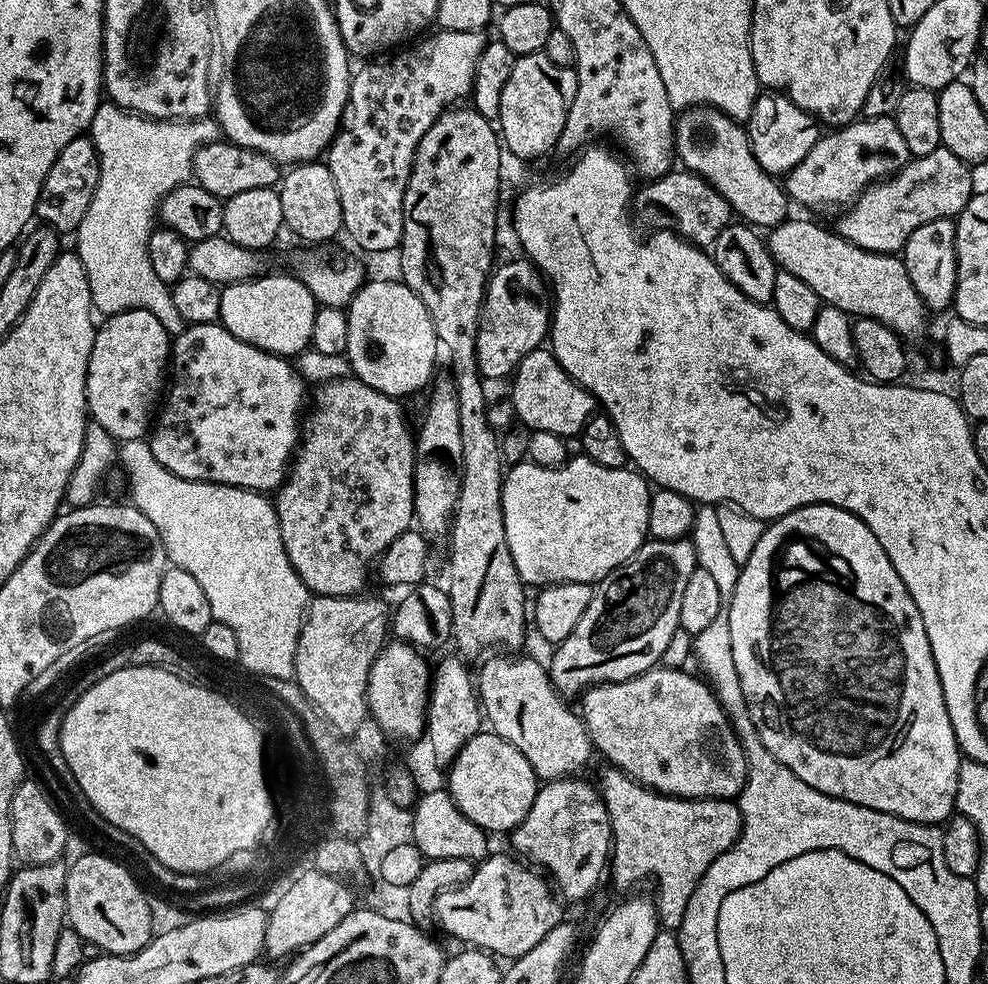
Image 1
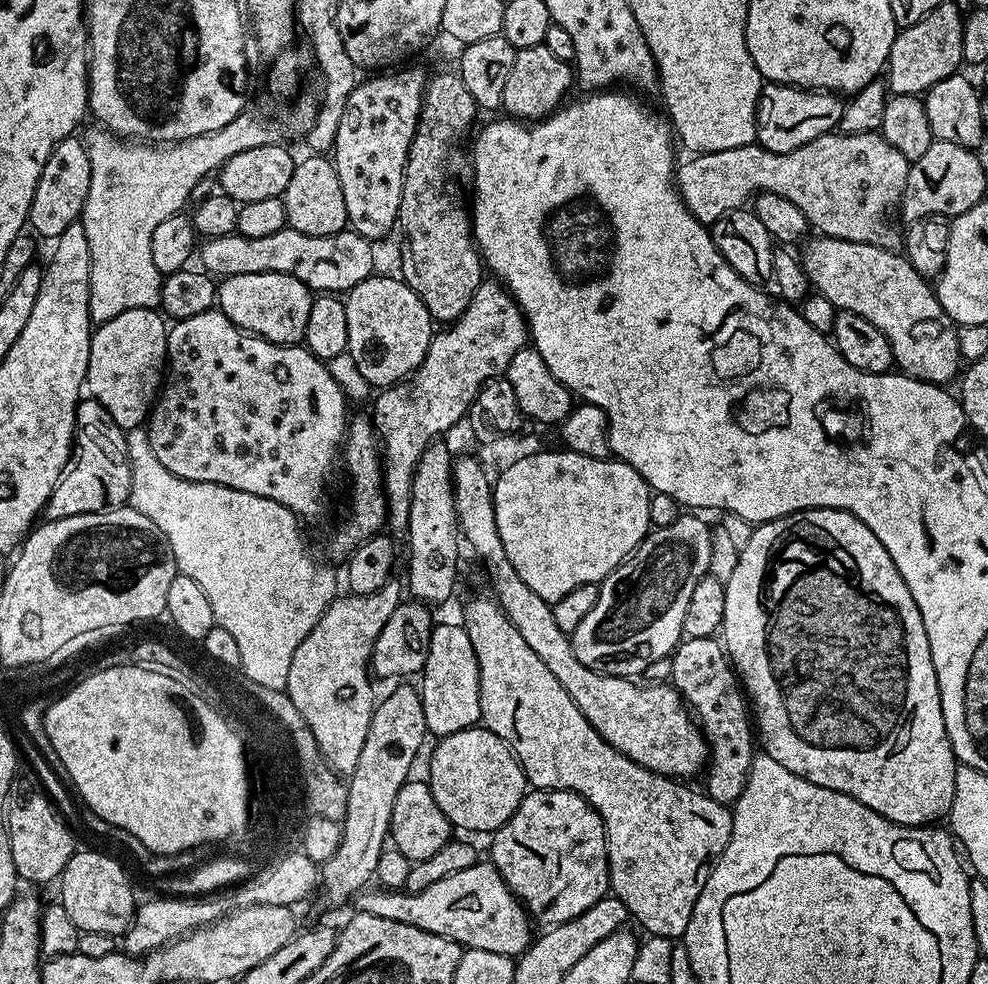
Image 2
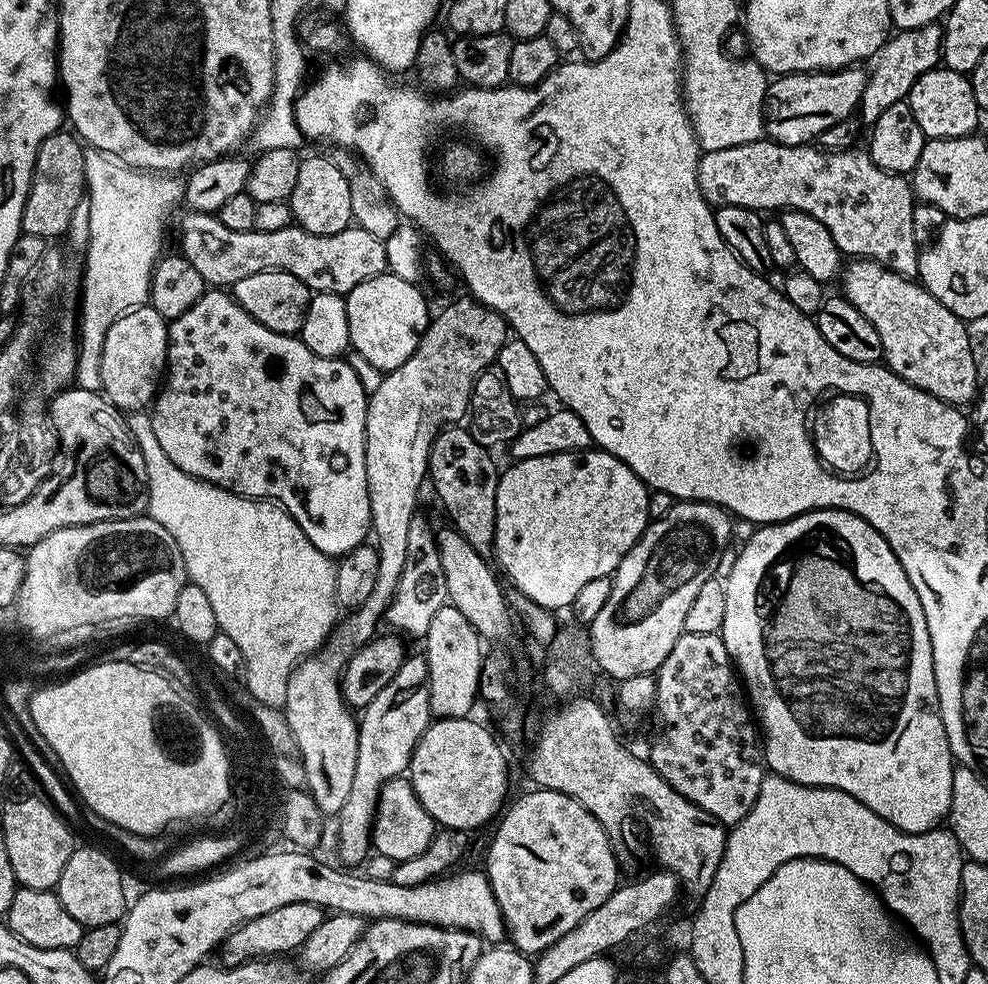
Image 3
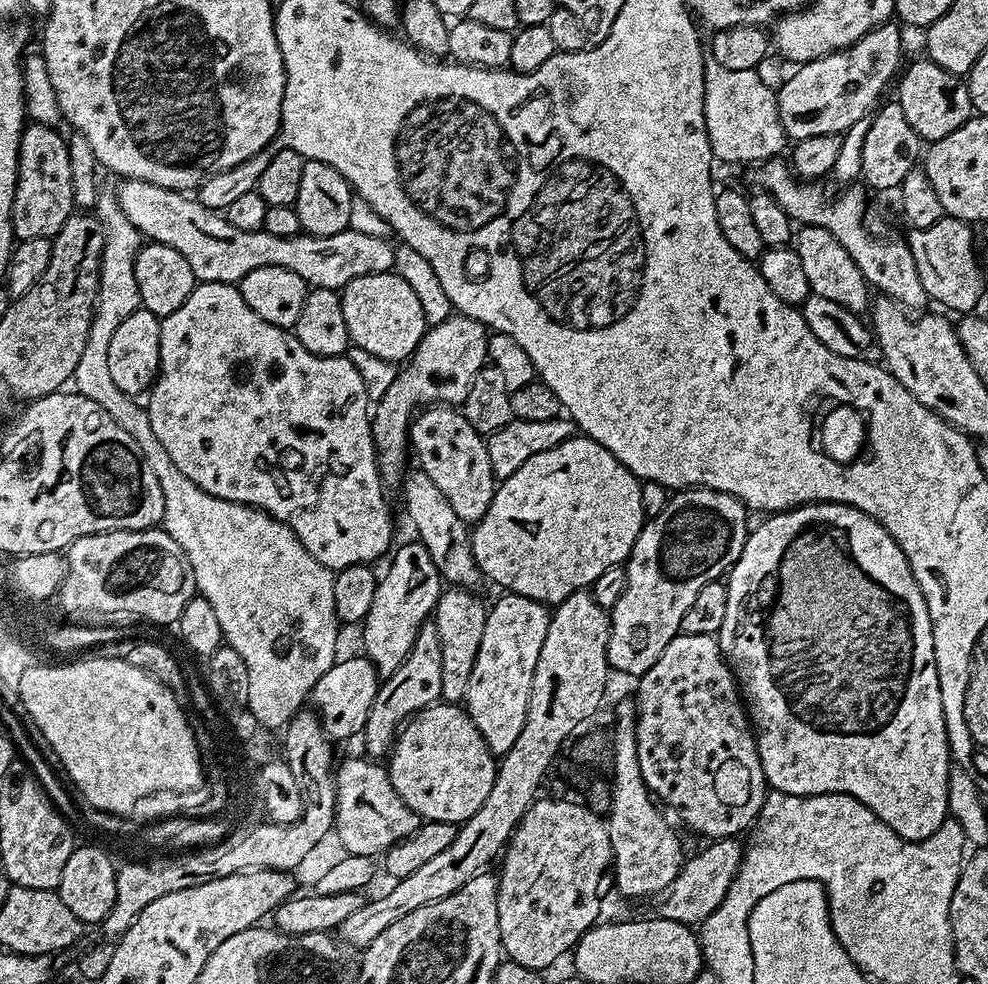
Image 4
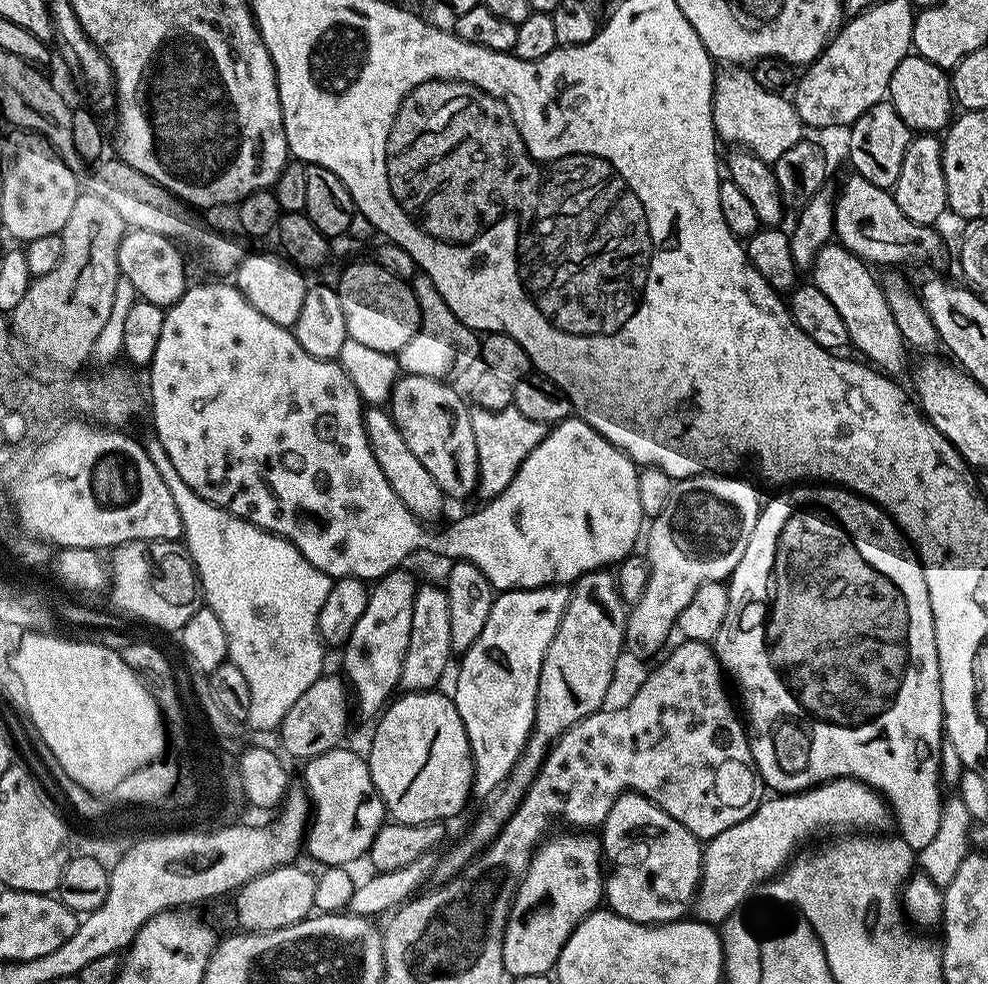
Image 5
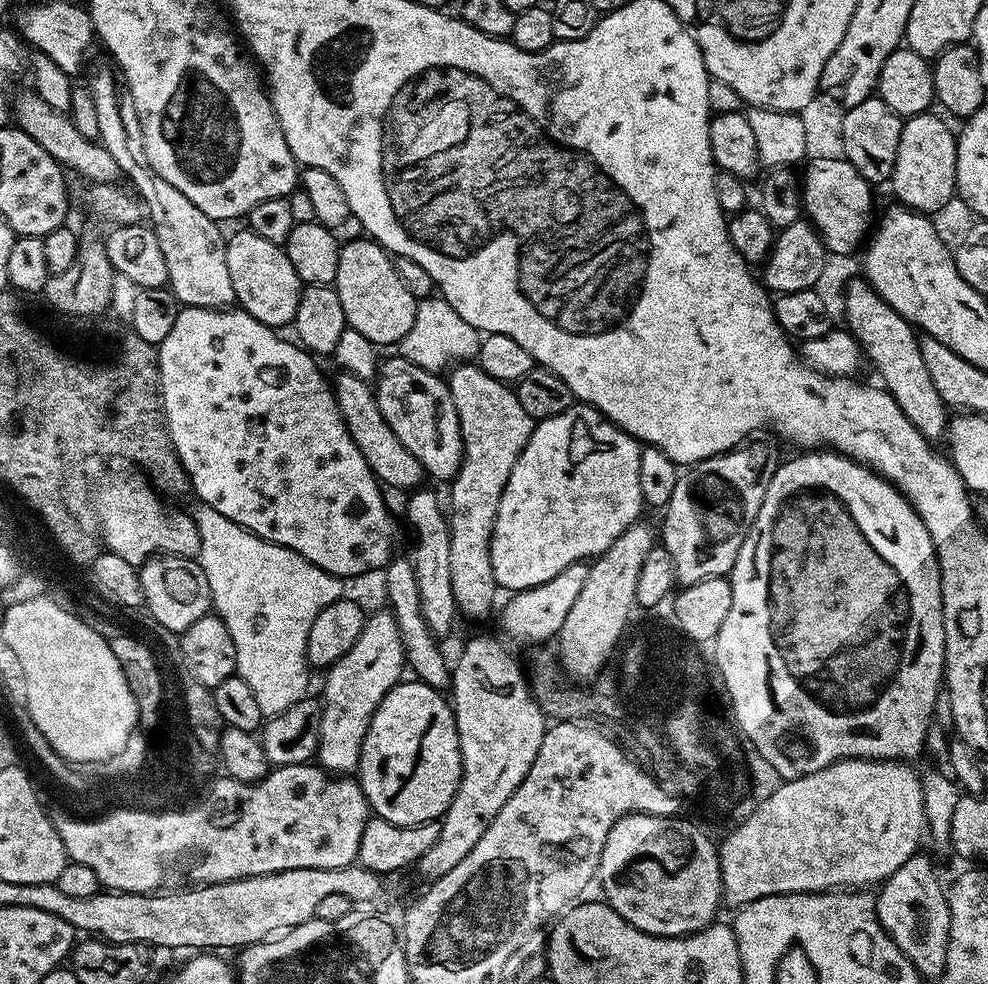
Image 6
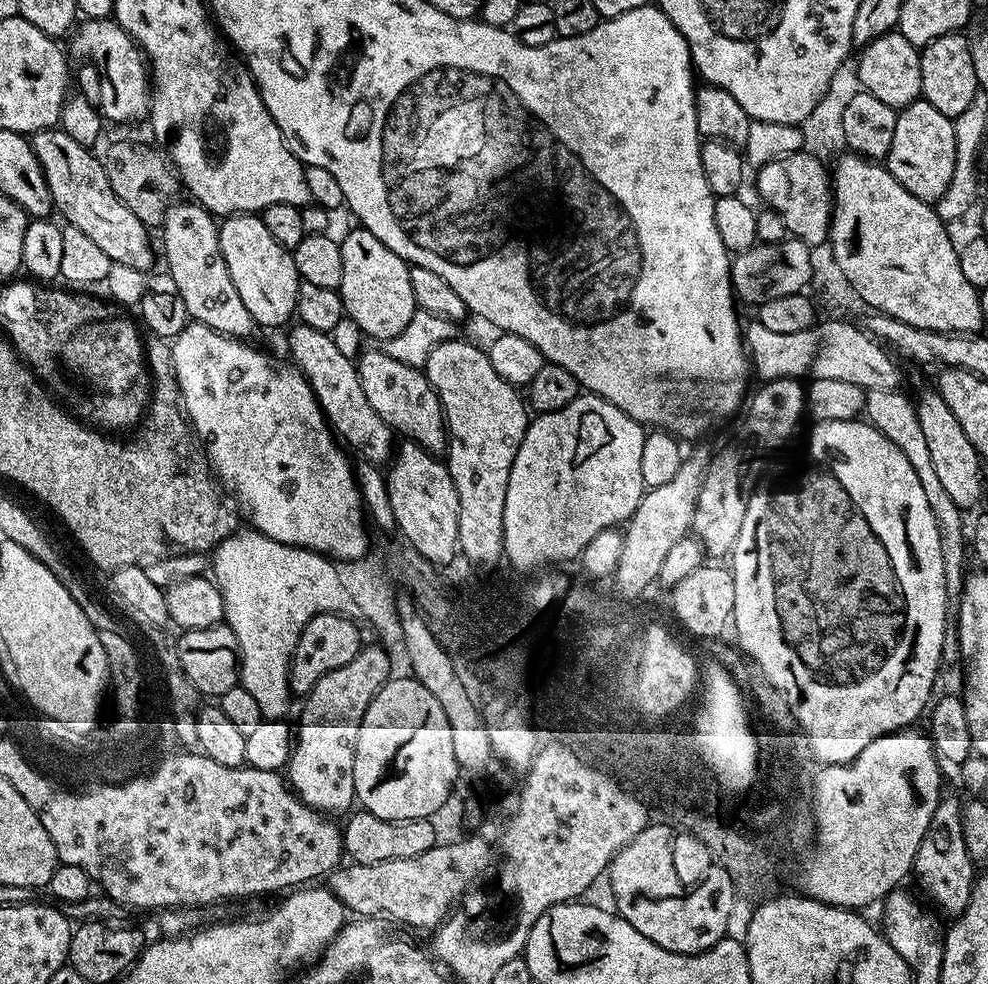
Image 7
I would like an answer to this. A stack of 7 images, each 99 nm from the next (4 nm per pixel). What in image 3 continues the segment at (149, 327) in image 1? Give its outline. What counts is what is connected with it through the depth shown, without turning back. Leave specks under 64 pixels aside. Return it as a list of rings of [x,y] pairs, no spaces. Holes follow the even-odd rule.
[[[145,306],[120,316],[116,327],[106,330],[100,355],[100,392],[121,413],[143,413],[155,401],[168,362],[168,326],[158,310]]]

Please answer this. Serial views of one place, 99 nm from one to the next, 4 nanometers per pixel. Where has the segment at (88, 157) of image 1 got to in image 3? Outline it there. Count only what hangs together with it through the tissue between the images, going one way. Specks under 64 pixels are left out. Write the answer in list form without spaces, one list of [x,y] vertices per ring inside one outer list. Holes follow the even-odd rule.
[[[61,130],[50,134],[38,150],[38,158],[34,162],[32,181],[28,191],[28,201],[22,210],[21,229],[26,234],[38,234],[42,239],[51,241],[52,236],[63,237],[70,226],[70,218],[74,214],[78,202],[85,199],[86,185],[84,183],[84,150],[85,145],[71,131]]]

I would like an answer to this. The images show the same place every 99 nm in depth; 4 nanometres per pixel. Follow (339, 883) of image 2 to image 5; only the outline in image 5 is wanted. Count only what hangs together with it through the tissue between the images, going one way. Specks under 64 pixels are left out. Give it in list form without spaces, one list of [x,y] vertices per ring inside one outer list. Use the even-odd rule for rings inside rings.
[[[421,583],[414,598],[414,618],[410,618],[410,646],[406,650],[406,658],[402,662],[402,674],[399,687],[404,692],[426,692],[437,687],[436,684],[444,676],[448,668],[448,659],[453,659],[452,643],[450,642],[450,598],[447,587],[436,584]]]

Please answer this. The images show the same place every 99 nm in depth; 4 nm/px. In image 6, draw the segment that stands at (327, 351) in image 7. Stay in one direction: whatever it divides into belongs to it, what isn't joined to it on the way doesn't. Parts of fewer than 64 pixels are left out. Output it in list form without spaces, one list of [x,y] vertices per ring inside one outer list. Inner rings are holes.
[[[341,371],[340,377],[334,380],[336,405],[346,422],[346,430],[350,430],[350,438],[354,438],[354,446],[362,450],[362,458],[370,466],[370,470],[376,475],[381,485],[392,488],[408,488],[416,490],[426,480],[426,473],[418,458],[406,450],[401,439],[391,430],[386,418],[382,416],[376,401],[376,393],[373,385],[361,377],[356,377],[350,372]]]

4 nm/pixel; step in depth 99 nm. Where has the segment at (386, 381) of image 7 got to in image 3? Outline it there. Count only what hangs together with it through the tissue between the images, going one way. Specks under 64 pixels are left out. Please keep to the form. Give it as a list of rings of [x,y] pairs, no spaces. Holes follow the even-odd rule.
[[[450,426],[436,436],[431,446],[429,462],[429,479],[450,518],[449,523],[478,550],[478,554],[485,558],[491,557],[496,542],[496,510],[497,486],[499,484],[499,467],[496,468],[489,449],[476,442],[469,429],[462,426]]]

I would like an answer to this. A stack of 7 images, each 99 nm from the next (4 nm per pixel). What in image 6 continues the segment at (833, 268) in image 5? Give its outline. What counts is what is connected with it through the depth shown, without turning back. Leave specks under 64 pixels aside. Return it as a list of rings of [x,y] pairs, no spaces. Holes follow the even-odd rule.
[[[863,278],[849,281],[845,290],[845,312],[842,317],[847,331],[860,344],[863,359],[876,367],[879,383],[898,402],[902,414],[910,418],[927,440],[936,442],[945,435],[950,419],[949,409],[934,390],[934,382],[922,363],[922,350],[918,332],[902,314],[898,314]]]

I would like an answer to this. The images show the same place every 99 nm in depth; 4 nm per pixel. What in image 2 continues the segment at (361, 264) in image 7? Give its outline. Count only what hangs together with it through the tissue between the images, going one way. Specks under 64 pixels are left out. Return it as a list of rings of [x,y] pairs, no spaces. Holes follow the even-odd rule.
[[[367,276],[347,292],[344,300],[347,352],[353,356],[362,377],[376,390],[386,389],[409,376],[422,358],[426,358],[426,350],[434,335],[432,315],[418,294],[414,294],[403,279],[393,276]]]

